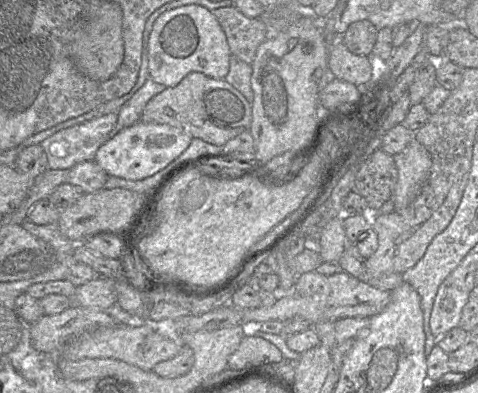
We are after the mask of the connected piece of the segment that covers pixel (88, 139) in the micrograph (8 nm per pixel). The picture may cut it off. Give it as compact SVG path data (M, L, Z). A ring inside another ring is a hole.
M117 112L60 130L40 146L47 156L50 170L69 170L74 165L92 161L98 148L109 138L117 122Z

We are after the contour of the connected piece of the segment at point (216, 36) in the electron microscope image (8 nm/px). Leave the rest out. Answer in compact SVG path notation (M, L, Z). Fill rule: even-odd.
M194 4L180 6L162 13L153 25L148 41L149 77L165 87L176 86L191 72L224 79L230 55L224 31L211 11Z

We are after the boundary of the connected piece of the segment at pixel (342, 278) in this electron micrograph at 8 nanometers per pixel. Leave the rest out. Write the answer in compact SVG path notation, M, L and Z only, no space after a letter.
M311 271L298 276L293 289L279 294L271 307L260 306L242 311L242 322L285 321L300 316L310 323L336 321L342 318L372 317L382 312L390 301L390 292L372 287L344 271L323 275Z

